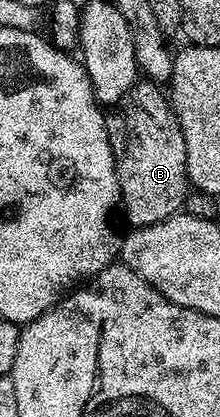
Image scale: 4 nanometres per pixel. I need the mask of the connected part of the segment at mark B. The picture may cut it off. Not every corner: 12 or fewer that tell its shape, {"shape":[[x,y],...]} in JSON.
{"shape":[[136,81],[116,163],[132,227],[178,213],[184,134],[166,93]]}

